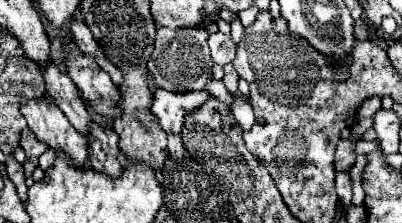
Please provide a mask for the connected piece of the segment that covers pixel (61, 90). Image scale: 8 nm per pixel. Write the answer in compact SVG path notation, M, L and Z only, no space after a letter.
M53 62L45 64L43 80L45 80L45 92L55 100L55 104L63 110L63 114L69 118L69 122L87 136L87 124L89 124L89 114L85 110L83 100L79 98L79 92L71 78L63 74L59 68L55 68Z

